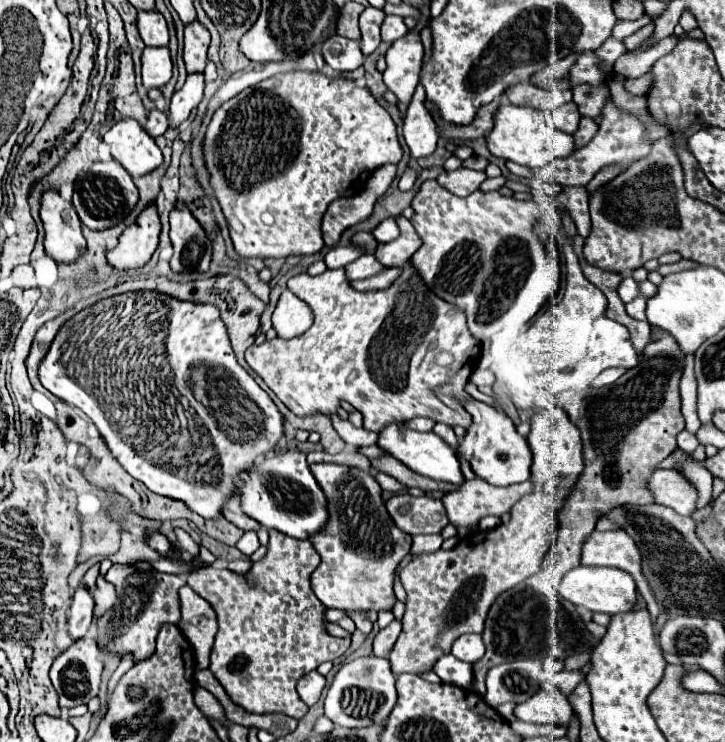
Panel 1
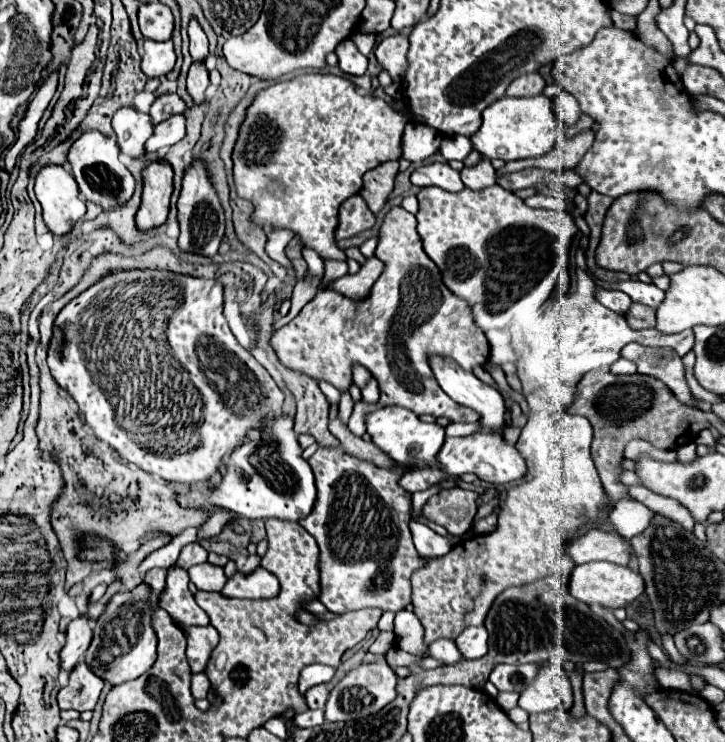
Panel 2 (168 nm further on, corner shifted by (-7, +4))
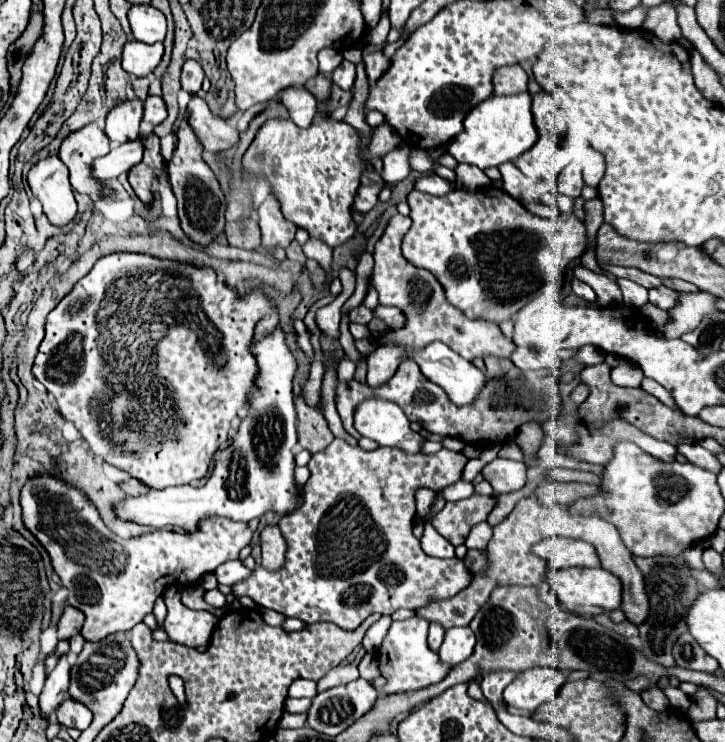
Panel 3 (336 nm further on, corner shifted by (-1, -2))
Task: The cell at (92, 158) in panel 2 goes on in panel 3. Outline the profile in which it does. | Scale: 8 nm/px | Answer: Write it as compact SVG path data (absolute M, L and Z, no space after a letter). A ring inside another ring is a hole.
M94 123L74 131L62 141L58 157L70 171L70 183L74 191L90 195L92 199L114 193L112 187L104 187L104 183L94 179L92 175L94 159L106 155L108 151L110 151L110 141L106 133Z

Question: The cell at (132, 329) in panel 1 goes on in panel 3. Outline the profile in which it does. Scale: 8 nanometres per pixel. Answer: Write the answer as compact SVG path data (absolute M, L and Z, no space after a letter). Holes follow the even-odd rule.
M116 253L116 255L108 255L100 259L94 265L94 269L88 273L88 277L76 283L74 291L68 293L56 305L56 309L50 311L50 315L46 317L46 337L40 345L32 371L36 373L36 379L56 397L58 411L62 413L64 419L74 423L80 435L88 441L90 451L94 455L100 455L106 463L122 471L128 471L132 477L144 481L146 485L154 489L164 489L168 485L194 485L206 475L214 453L228 441L230 425L238 417L240 409L250 407L250 393L252 389L256 389L256 377L260 373L256 365L256 357L250 351L252 329L256 321L262 319L264 315L276 315L276 309L260 291L252 291L252 293L246 293L246 297L238 297L230 287L226 287L224 283L218 283L216 273L212 269L196 269L182 263L152 259L148 255ZM98 315L106 315L106 321L104 321L106 329L100 327L102 319L98 319ZM116 355L120 357L118 371L126 377L126 383L116 383Z

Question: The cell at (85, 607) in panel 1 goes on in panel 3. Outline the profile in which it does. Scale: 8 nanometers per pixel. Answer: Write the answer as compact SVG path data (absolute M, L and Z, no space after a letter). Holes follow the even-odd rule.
M62 655L56 663L56 667L48 673L44 689L40 693L40 709L44 711L44 717L50 717L54 709L68 697L68 685L70 685L70 657Z

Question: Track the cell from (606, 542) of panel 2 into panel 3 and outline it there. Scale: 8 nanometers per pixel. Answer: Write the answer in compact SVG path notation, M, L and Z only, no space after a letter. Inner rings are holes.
M544 539L536 543L534 553L546 559L550 569L566 569L566 567L600 567L600 559L594 547L586 541L578 539Z

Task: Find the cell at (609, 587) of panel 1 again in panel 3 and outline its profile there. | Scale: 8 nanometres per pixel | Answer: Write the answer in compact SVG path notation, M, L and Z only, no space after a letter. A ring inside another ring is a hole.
M598 567L598 569L558 569L550 571L548 583L552 587L554 597L560 601L560 605L566 611L572 611L576 615L600 615L610 613L622 605L622 581L612 575L610 571Z

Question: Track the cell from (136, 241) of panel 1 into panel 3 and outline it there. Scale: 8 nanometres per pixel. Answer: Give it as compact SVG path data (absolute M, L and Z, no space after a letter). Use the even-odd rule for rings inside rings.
M156 135L142 137L144 139L144 159L132 167L128 181L136 193L136 197L144 205L152 205L154 195L152 195L152 183L156 177L156 169L162 169L164 157L160 155L160 141Z

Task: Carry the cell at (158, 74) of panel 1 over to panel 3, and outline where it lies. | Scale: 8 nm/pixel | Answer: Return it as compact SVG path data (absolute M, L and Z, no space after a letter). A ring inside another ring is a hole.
M128 41L122 51L122 67L136 77L146 77L158 67L158 63L162 61L162 53L162 43L146 45L140 41Z

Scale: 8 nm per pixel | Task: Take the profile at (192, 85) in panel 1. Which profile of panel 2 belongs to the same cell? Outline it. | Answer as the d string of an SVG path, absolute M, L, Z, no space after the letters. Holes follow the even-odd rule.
M172 115L170 119L158 123L154 127L154 135L150 137L150 141L146 141L146 153L156 153L160 149L172 147L184 137L184 131L186 131L184 115Z

